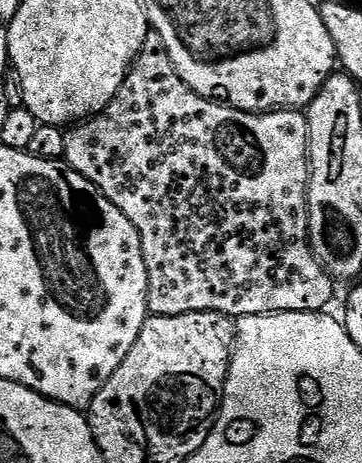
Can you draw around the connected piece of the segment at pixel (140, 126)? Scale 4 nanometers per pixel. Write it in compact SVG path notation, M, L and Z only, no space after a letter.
M150 31L143 43L141 53L129 69L124 83L121 84L115 95L115 99L111 99L111 103L103 112L72 126L66 132L63 160L75 171L79 171L79 175L83 175L83 179L95 183L98 191L107 199L111 199L111 203L115 203L115 207L119 207L119 211L123 211L123 215L127 215L127 219L131 219L135 231L139 231L139 239L143 247L143 259L147 263L149 311L152 316L170 317L171 315L187 315L188 312L221 312L229 318L236 319L250 317L251 315L267 315L268 313L320 313L330 308L328 305L333 301L335 281L334 278L329 276L329 272L323 268L321 260L313 253L313 247L309 242L309 118L304 112L295 109L274 109L271 113L245 113L242 109L233 108L232 105L220 101L211 101L208 97L199 96L195 91L191 91L191 87L187 87L187 83L183 83L183 79L179 79L179 71L175 71L175 63L171 63L171 55L167 55L167 47L163 43L163 39L159 39L157 33Z

